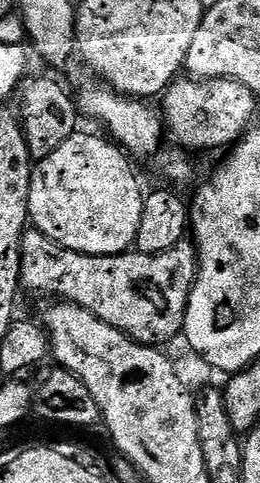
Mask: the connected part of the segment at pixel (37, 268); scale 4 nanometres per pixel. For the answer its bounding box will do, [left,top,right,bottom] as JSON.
[20,230,198,346]

